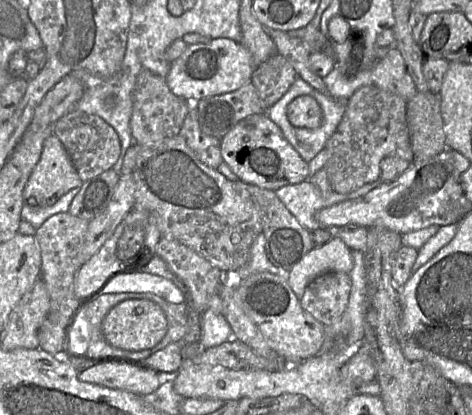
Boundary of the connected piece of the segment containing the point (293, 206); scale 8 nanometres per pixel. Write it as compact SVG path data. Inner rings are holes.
M306 180L298 184L283 186L274 192L297 221L307 230L312 231L321 228L315 217L319 210L340 202L362 197L376 188L380 183L381 180L367 183L346 194L335 191L323 194L314 183Z

